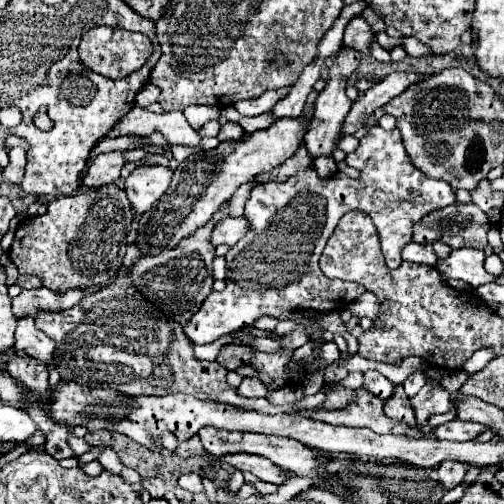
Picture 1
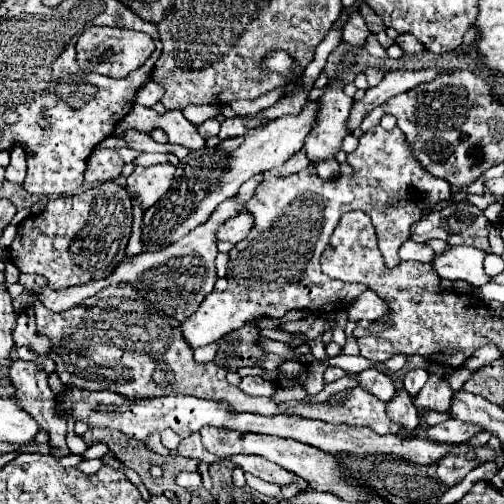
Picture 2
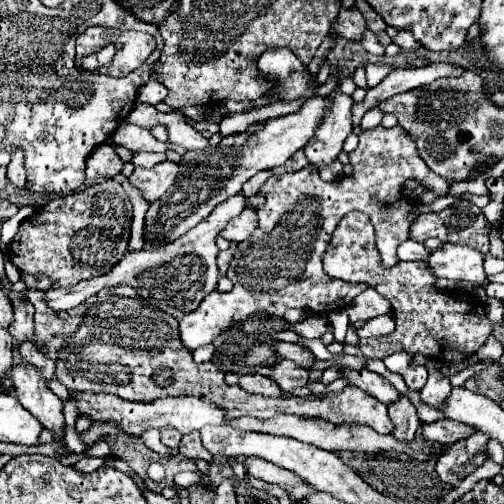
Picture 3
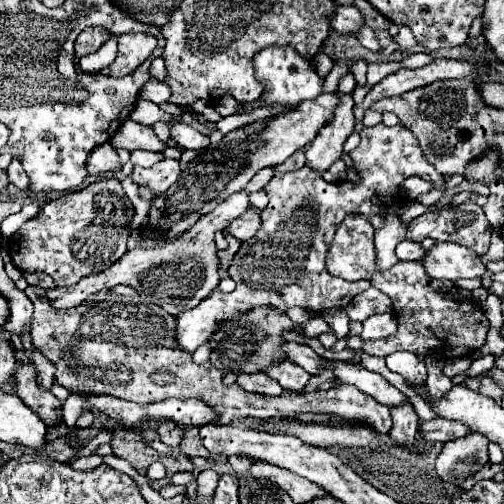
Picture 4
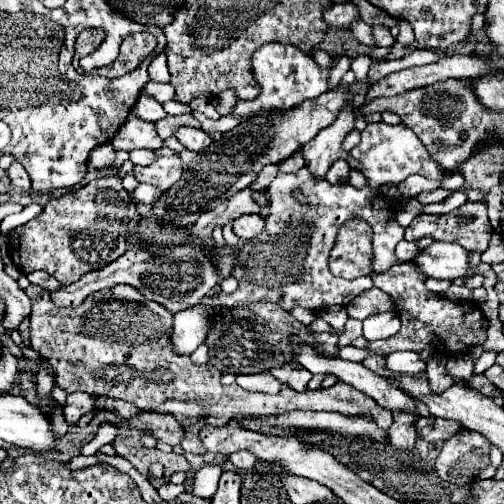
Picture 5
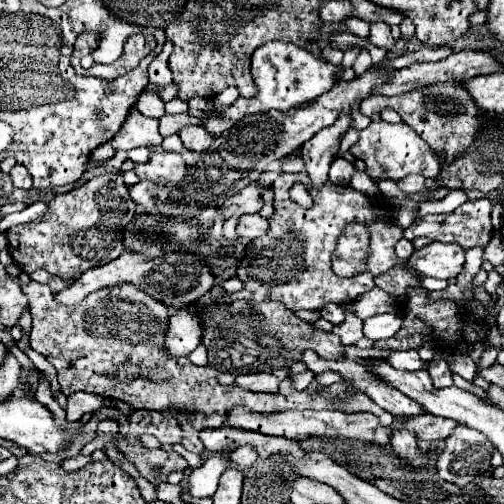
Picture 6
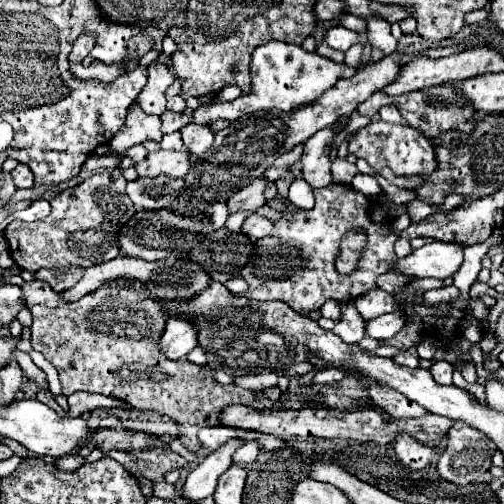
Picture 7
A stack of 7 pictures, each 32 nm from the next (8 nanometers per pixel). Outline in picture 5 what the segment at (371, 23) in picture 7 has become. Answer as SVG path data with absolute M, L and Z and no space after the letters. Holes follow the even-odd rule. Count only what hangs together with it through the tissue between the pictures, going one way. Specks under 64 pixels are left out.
M374 26L374 40L378 42L378 46L392 46L394 44L390 30L384 26Z

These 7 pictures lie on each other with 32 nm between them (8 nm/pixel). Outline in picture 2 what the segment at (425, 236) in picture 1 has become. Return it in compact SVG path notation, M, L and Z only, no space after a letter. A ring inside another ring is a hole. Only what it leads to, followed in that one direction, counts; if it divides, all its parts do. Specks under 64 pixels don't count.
M452 202L438 212L428 212L412 226L412 240L414 242L428 242L432 238L444 240L450 246L472 246L478 250L488 250L488 230L490 220L482 214L482 210L470 202Z

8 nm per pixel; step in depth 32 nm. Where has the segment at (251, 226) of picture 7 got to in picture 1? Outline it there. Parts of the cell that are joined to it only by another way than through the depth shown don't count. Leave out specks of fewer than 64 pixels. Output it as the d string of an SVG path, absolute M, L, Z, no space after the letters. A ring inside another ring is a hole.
M244 216L226 218L226 220L216 222L212 236L210 236L210 242L214 246L220 246L220 244L232 246L232 244L236 244L236 240L240 240L240 236L244 236Z

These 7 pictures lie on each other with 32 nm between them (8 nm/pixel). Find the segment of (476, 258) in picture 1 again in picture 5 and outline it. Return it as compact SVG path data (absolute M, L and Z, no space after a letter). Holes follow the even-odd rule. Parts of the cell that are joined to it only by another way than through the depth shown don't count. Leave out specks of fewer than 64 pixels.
M434 242L430 248L422 250L414 262L420 264L426 276L438 280L456 280L456 278L484 274L486 270L491 270L491 266L483 262L476 266L476 270L472 270L468 256L470 252L466 248L460 248L460 244Z

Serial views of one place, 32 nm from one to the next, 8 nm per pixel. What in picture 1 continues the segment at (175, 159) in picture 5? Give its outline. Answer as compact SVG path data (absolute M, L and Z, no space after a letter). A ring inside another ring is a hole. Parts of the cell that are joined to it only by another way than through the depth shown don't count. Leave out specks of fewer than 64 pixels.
M150 166L150 168L136 168L128 178L124 192L132 204L134 214L142 214L160 200L166 192L168 182L172 178L170 168L164 166Z

